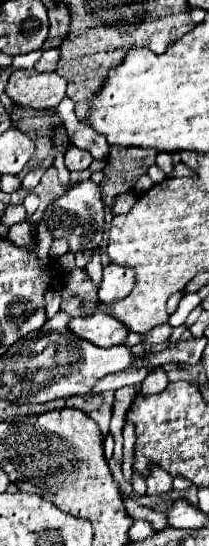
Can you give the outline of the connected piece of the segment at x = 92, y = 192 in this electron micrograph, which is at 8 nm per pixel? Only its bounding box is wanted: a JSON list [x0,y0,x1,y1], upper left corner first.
[42,181,104,269]

